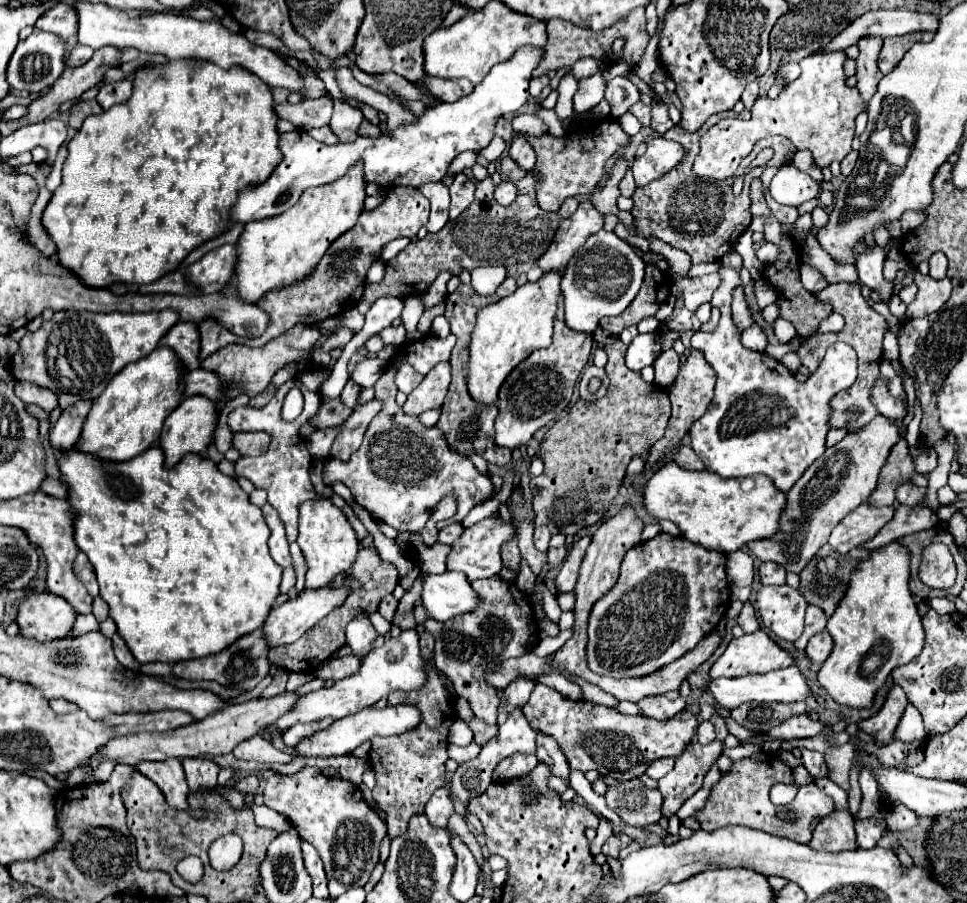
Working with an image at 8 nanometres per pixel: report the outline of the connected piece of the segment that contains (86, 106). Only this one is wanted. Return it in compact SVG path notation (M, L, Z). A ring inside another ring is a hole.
M89 100L89 102L77 102L71 110L69 110L69 126L79 130L83 120L87 116L93 116L93 114L99 114L101 112L101 106L97 104L97 100Z

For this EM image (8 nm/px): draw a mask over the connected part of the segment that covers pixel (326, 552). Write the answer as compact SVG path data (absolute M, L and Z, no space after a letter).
M315 498L299 506L299 536L297 544L307 560L307 588L325 588L337 574L349 570L355 562L359 542L343 510L333 506L329 498Z

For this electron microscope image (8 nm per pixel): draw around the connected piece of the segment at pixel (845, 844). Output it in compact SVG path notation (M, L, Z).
M849 810L833 812L825 816L809 842L809 848L813 850L827 850L827 852L841 852L841 850L855 850L855 830L853 830L853 818Z

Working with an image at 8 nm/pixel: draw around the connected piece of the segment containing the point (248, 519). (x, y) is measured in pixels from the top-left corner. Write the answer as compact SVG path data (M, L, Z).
M151 446L143 454L127 460L127 462L107 462L99 460L91 454L83 454L79 450L69 450L69 456L59 456L59 472L65 484L69 486L69 504L73 510L77 510L75 518L75 542L81 552L87 554L91 560L97 582L99 582L99 596L109 604L109 616L117 624L117 634L125 640L129 652L139 664L147 662L183 662L193 658L203 658L209 654L217 654L231 646L237 638L251 634L253 630L261 628L265 624L265 618L269 616L271 608L275 606L275 600L279 596L279 584L281 584L281 566L271 558L267 548L269 528L263 520L261 508L253 506L249 502L249 496L241 490L241 486L235 482L235 478L225 476L219 472L217 464L209 458L201 458L197 454L187 454L177 466L171 470L163 468L163 452L159 446Z

